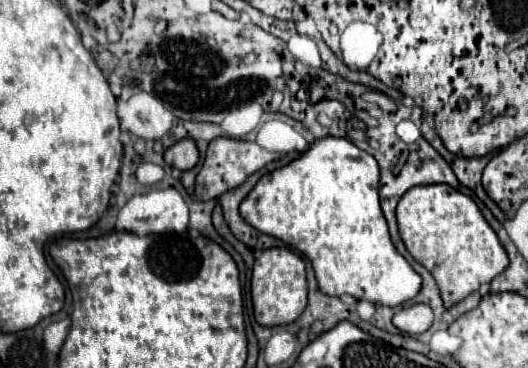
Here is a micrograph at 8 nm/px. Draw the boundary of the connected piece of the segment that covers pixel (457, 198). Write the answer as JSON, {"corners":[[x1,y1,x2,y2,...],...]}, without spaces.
{"corners":[[449,184,413,186,407,190,397,204,397,224,409,254,435,276,445,306,461,302,509,266,507,252,473,198]]}

